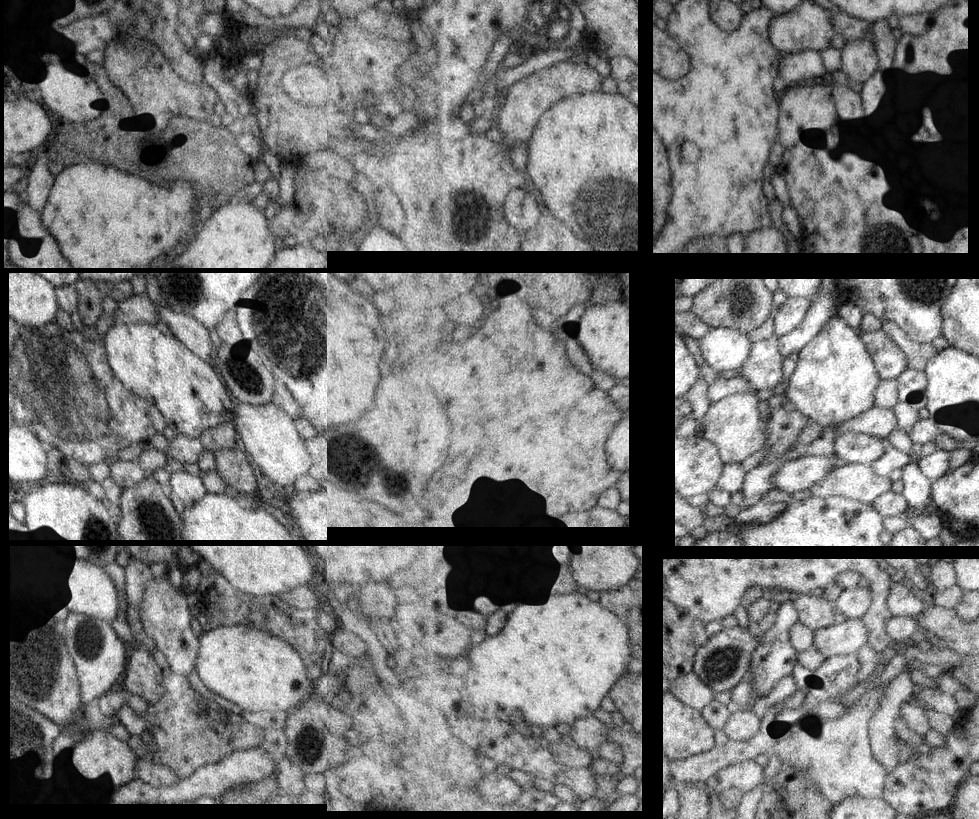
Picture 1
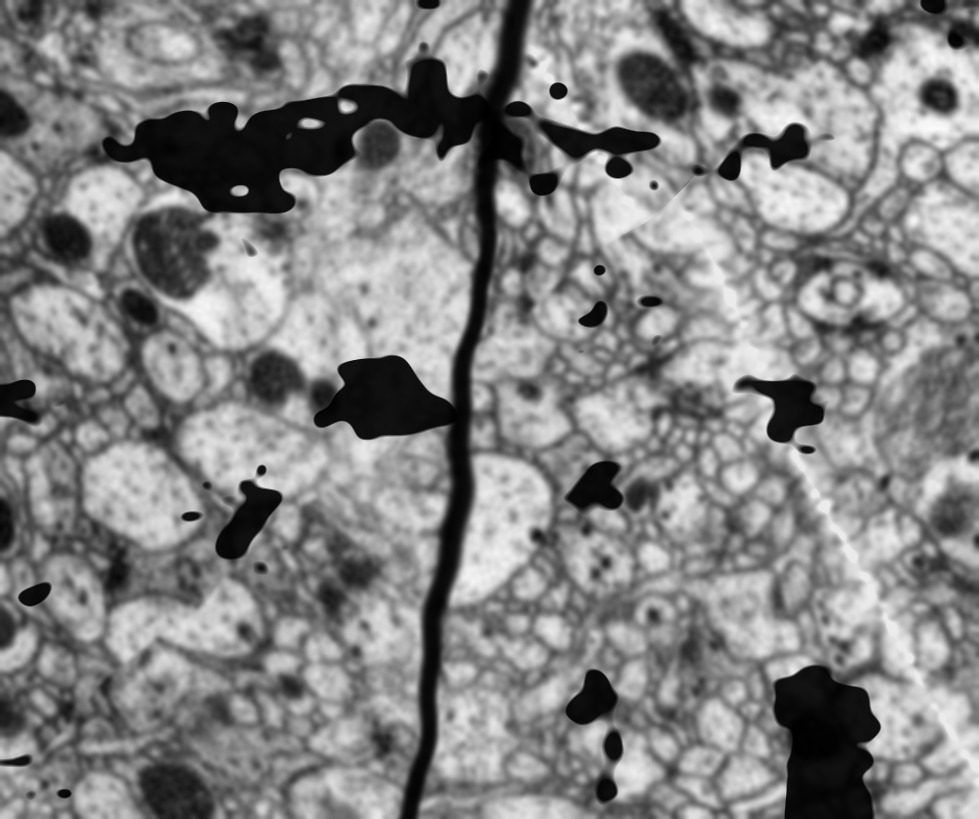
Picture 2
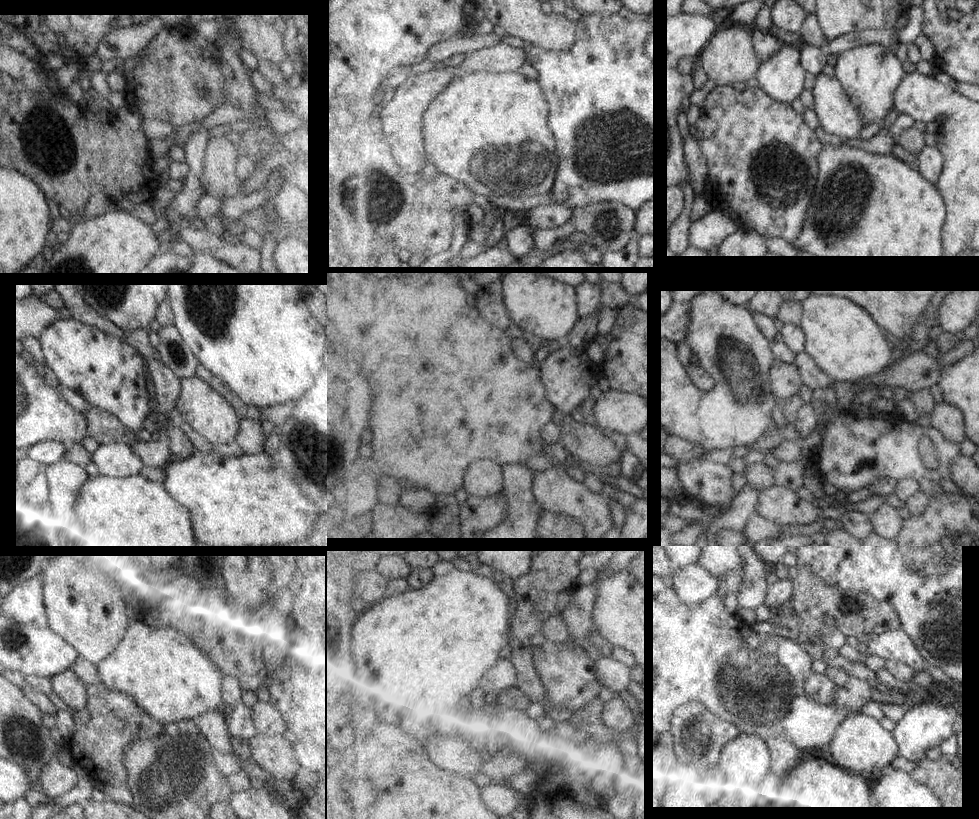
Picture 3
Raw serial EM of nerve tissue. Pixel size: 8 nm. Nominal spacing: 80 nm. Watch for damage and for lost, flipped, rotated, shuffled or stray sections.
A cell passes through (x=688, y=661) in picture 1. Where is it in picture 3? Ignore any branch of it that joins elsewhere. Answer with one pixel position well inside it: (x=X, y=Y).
(x=545, y=592)

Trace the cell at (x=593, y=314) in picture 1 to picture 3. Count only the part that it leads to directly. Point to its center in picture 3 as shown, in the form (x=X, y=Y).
(x=548, y=309)

